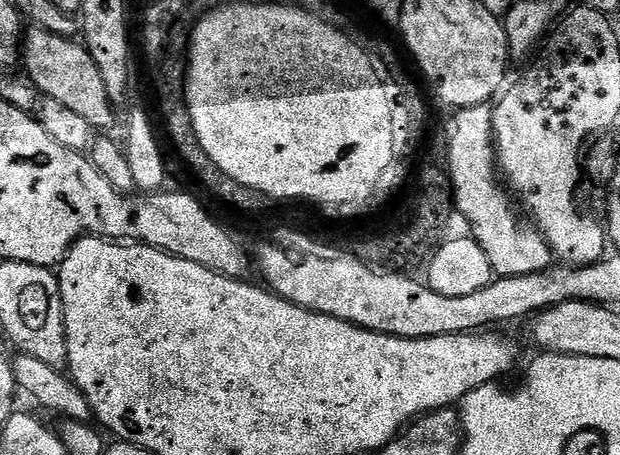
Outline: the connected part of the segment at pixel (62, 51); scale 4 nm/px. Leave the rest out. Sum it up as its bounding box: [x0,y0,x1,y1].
[23,28,115,128]

